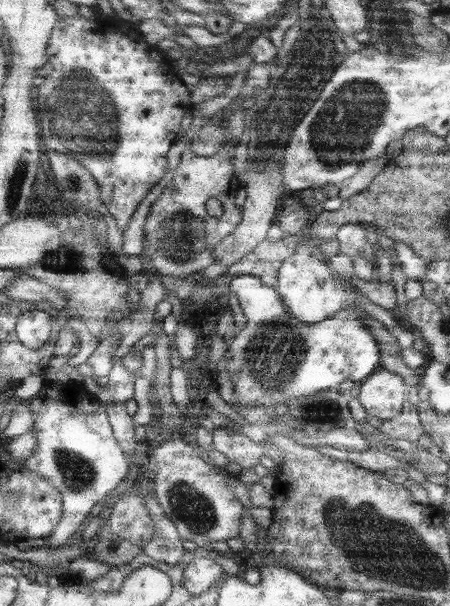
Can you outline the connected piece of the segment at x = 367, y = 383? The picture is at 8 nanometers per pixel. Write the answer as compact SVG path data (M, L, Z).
M378 369L361 382L356 398L369 415L389 421L401 413L409 387L393 372Z

